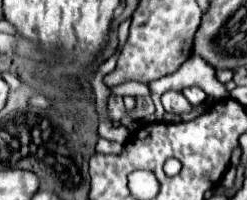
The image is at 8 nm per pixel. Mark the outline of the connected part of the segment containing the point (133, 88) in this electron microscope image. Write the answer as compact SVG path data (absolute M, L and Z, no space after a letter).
M129 81L110 89L112 94L122 97L127 95L134 97L149 96L151 94L147 85L137 81Z

